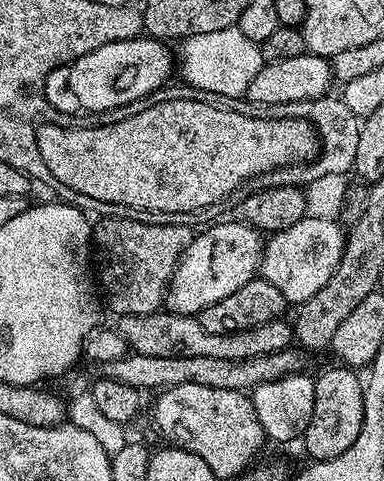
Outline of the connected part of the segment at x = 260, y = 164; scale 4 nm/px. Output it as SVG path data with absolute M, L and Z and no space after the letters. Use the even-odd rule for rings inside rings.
M159 99L152 107L141 106L141 114L135 119L127 119L127 123L119 123L119 127L103 127L103 131L59 131L59 127L43 127L39 131L39 147L43 147L43 159L51 163L51 171L59 175L59 179L67 179L71 187L79 187L79 191L87 191L87 195L99 195L99 199L119 199L124 209L136 207L139 211L156 211L159 217L183 217L186 211L194 207L211 207L219 203L230 191L235 191L246 179L255 179L266 171L275 171L278 167L287 167L290 163L310 160L320 146L315 127L308 119L281 117L281 119L262 119L259 115L246 115L243 111L230 111L227 107L219 107L218 102L211 102L208 107L190 101L165 101Z

